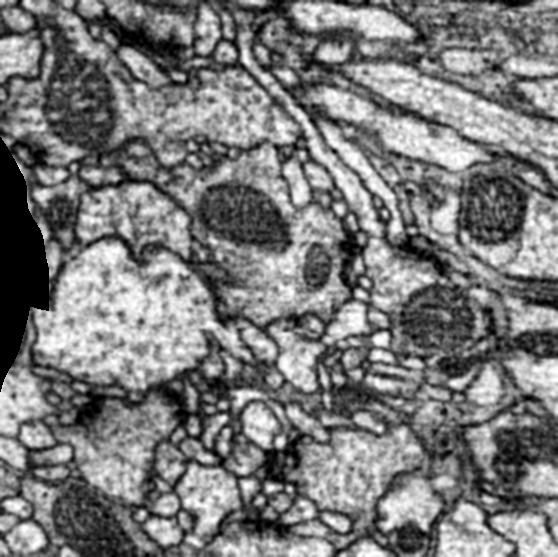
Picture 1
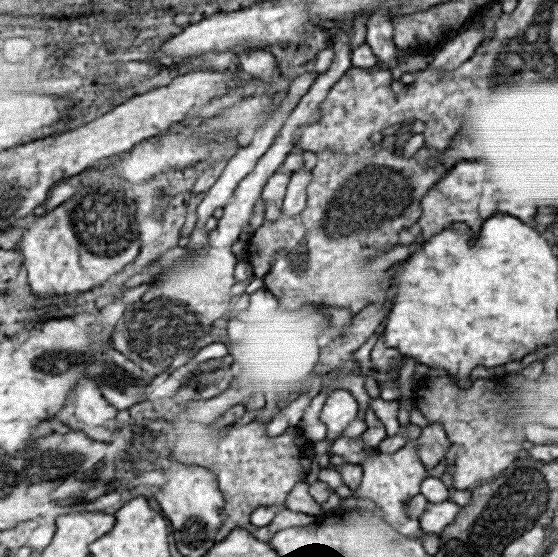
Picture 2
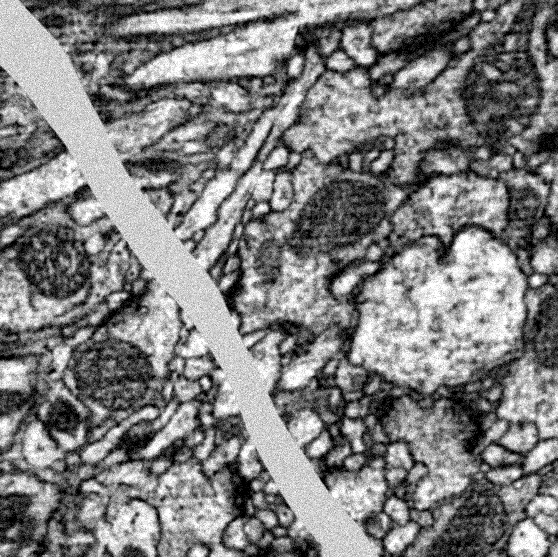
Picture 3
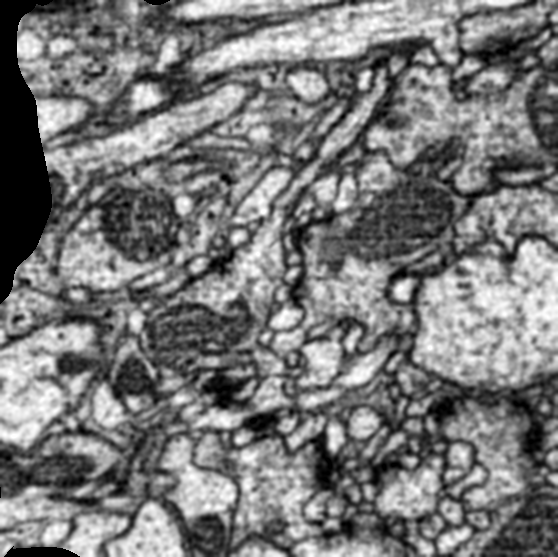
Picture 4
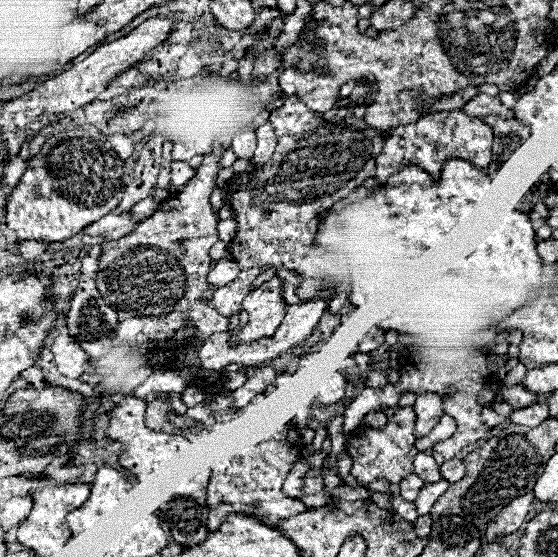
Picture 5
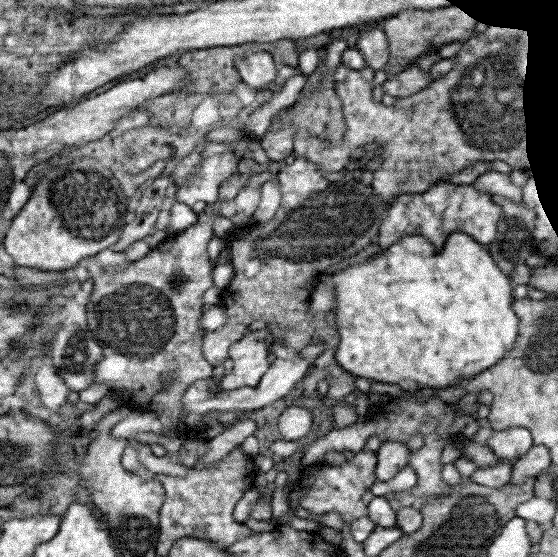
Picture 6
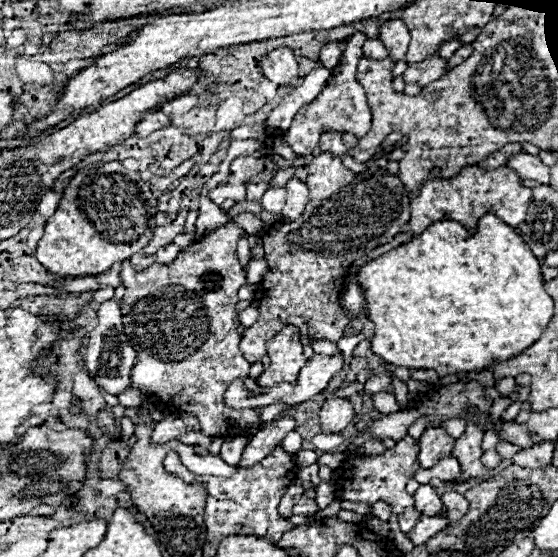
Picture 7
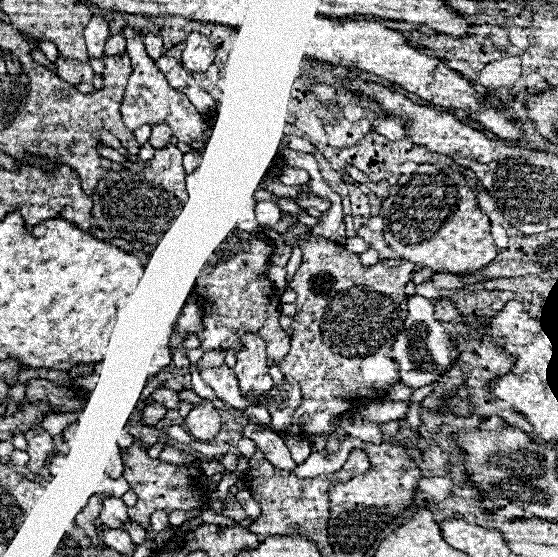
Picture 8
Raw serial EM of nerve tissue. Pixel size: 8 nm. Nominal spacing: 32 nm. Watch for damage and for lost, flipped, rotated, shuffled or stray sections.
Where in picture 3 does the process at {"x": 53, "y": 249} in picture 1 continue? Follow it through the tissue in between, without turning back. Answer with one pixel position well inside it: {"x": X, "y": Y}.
{"x": 544, "y": 260}

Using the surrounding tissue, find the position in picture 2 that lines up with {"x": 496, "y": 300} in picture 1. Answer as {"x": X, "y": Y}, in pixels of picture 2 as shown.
{"x": 103, "y": 315}

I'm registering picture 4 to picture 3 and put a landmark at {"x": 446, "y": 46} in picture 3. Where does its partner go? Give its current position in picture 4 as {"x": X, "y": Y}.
{"x": 521, "y": 55}

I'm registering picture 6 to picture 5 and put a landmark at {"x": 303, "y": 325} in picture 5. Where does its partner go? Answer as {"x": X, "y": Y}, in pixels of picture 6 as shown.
{"x": 287, "y": 379}

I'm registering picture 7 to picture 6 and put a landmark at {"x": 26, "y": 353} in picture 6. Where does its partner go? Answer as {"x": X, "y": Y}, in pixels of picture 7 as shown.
{"x": 63, "y": 361}

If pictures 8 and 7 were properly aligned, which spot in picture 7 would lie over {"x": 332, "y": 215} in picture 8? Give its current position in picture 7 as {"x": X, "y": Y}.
{"x": 208, "y": 207}

